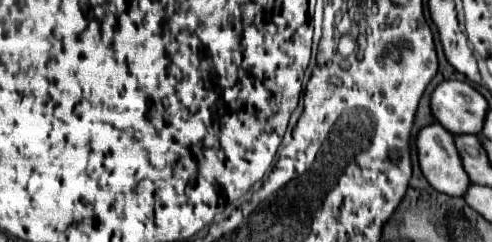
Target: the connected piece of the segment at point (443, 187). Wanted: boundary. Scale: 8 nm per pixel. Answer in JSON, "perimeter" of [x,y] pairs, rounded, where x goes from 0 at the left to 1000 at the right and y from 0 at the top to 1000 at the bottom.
{"perimeter":[[[876,504],[852,537],[843,595],[852,686],[868,752],[913,810],[941,810],[953,736],[925,620],[921,554],[896,529],[892,504]]]}

